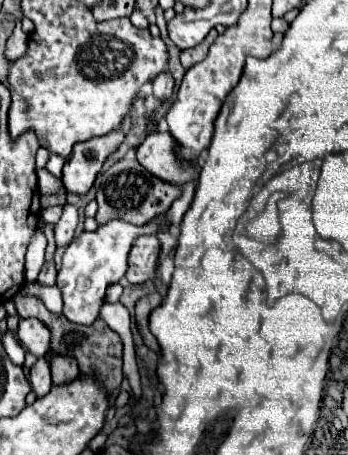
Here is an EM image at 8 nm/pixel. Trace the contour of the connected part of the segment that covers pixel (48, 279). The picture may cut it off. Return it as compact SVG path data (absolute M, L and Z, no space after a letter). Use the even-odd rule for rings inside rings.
M45 225L45 235L47 235L47 239L49 239L49 245L47 245L47 253L45 253L45 265L43 265L37 281L43 283L43 285L55 285L55 275L57 275L57 271L55 271L53 255L55 255L55 247L57 247L57 245L55 245L53 225Z

